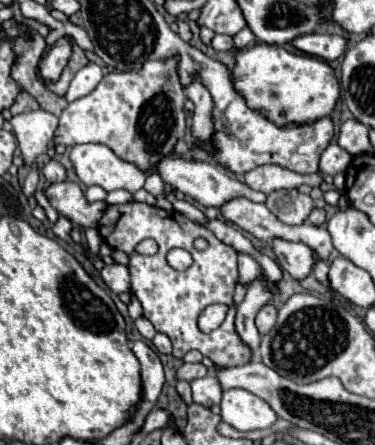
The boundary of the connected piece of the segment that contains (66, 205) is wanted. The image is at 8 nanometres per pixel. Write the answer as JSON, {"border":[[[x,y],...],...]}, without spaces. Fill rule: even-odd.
{"border":[[[69,180],[61,184],[51,184],[45,190],[45,196],[61,216],[69,218],[81,230],[97,228],[105,208],[109,206],[107,202],[93,202],[93,204],[87,202],[81,186]]]}

